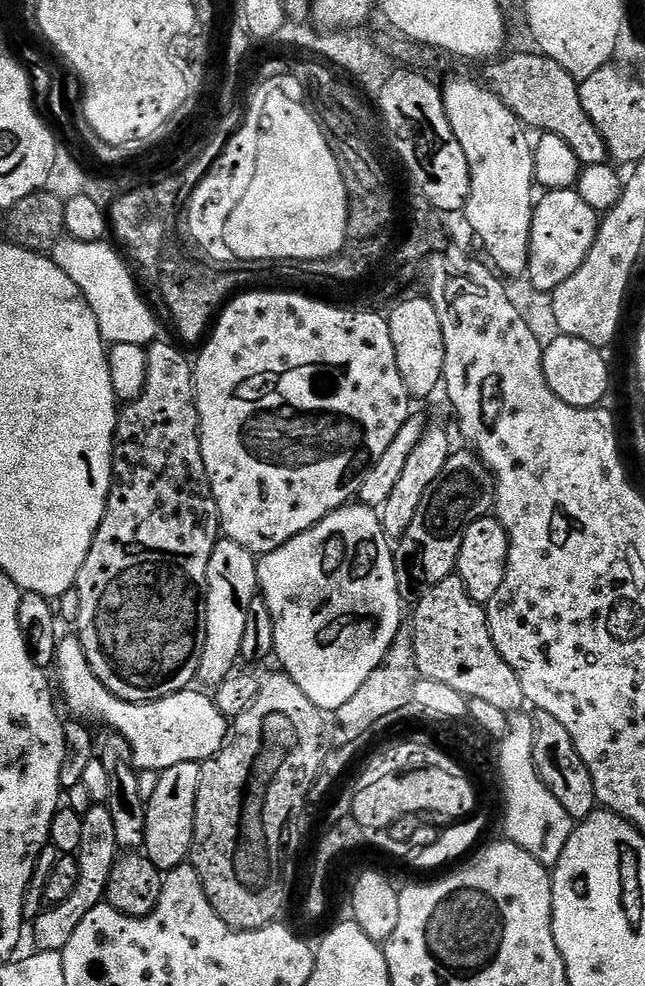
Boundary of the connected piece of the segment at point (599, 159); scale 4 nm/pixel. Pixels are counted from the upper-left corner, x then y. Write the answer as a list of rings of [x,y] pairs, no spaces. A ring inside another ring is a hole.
[[[535,51],[532,52],[516,52],[513,56],[504,54],[493,59],[485,67],[489,67],[484,72],[485,78],[483,77],[487,87],[491,88],[497,98],[513,112],[521,125],[527,126],[529,124],[530,127],[537,128],[537,133],[540,134],[546,132],[554,134],[574,152],[581,165],[605,163],[604,139],[598,134],[594,122],[590,122],[590,118],[582,106],[579,83],[569,72],[562,70],[562,66],[558,66],[558,62],[554,62],[549,56],[541,56]]]

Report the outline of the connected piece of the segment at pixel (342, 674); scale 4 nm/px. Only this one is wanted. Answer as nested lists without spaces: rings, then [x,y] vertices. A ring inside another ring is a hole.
[[[348,502],[343,508],[335,508],[329,516],[319,520],[310,530],[290,538],[290,542],[286,542],[282,546],[278,546],[278,550],[265,552],[259,557],[256,566],[256,582],[259,595],[267,606],[272,619],[274,660],[284,667],[281,668],[283,675],[290,677],[298,686],[298,690],[302,690],[302,694],[306,694],[306,698],[310,698],[310,702],[314,702],[314,706],[320,709],[321,713],[330,714],[334,710],[338,710],[338,706],[350,702],[350,698],[354,698],[354,693],[360,689],[362,682],[366,682],[366,678],[370,678],[370,674],[374,674],[374,670],[378,670],[378,666],[386,658],[388,651],[392,649],[393,642],[401,635],[400,607],[402,607],[402,601],[396,585],[392,552],[384,549],[384,543],[386,543],[386,537],[383,528],[380,527],[377,509],[367,508],[366,505],[359,502],[353,502],[353,504]]]

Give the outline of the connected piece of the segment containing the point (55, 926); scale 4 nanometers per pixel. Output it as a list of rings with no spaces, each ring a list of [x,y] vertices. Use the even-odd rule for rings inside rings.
[[[93,806],[82,817],[81,844],[75,853],[78,876],[74,890],[70,890],[70,894],[61,904],[51,905],[30,924],[30,932],[32,928],[32,936],[36,939],[35,947],[41,952],[63,952],[74,930],[78,930],[78,922],[82,922],[82,918],[86,918],[86,914],[90,914],[90,910],[105,899],[108,879],[118,859],[118,849],[114,838],[114,818],[110,818],[108,807]]]

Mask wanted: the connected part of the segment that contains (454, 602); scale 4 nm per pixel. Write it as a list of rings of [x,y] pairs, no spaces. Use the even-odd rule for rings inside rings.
[[[455,575],[447,576],[442,582],[431,585],[428,591],[420,597],[419,600],[415,601],[414,608],[416,613],[412,616],[412,633],[410,633],[410,639],[412,641],[412,650],[416,655],[416,671],[423,679],[433,680],[434,682],[442,682],[445,686],[450,686],[453,690],[458,690],[458,694],[462,694],[468,700],[477,699],[494,706],[495,709],[507,714],[514,714],[520,707],[525,707],[526,701],[522,694],[522,686],[518,682],[518,674],[514,674],[512,669],[506,661],[498,654],[498,650],[494,646],[494,642],[490,638],[490,630],[488,629],[488,614],[483,604],[475,604],[470,597],[468,592],[464,589],[464,583],[460,581]]]

